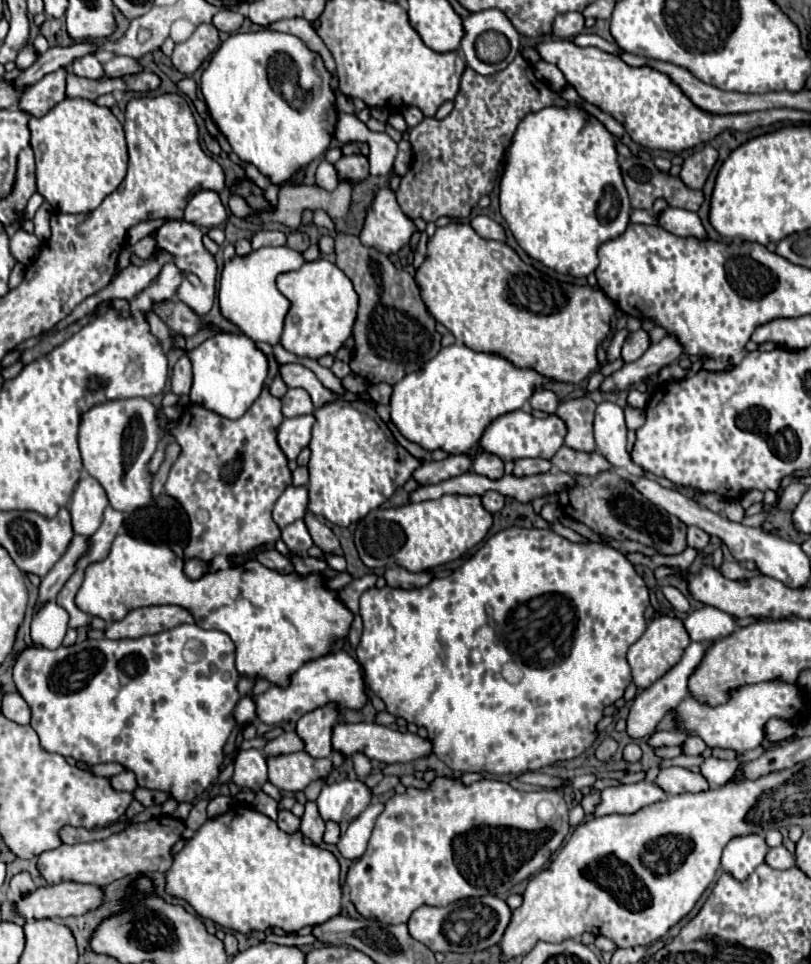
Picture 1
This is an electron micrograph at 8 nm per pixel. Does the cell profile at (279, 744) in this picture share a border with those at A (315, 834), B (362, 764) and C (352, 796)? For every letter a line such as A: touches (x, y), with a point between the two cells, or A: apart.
A: apart
B: apart
C: apart

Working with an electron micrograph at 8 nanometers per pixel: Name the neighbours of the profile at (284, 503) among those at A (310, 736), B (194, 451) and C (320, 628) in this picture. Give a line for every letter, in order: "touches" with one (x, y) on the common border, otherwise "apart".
A: apart
B: touches (273, 508)
C: apart

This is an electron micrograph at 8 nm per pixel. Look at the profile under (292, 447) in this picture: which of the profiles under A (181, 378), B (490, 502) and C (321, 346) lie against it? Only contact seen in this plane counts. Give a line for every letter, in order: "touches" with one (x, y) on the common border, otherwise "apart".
A: apart
B: apart
C: apart

